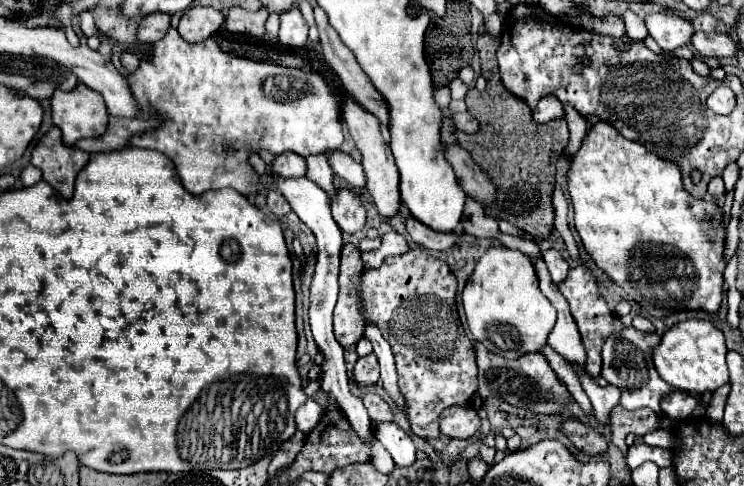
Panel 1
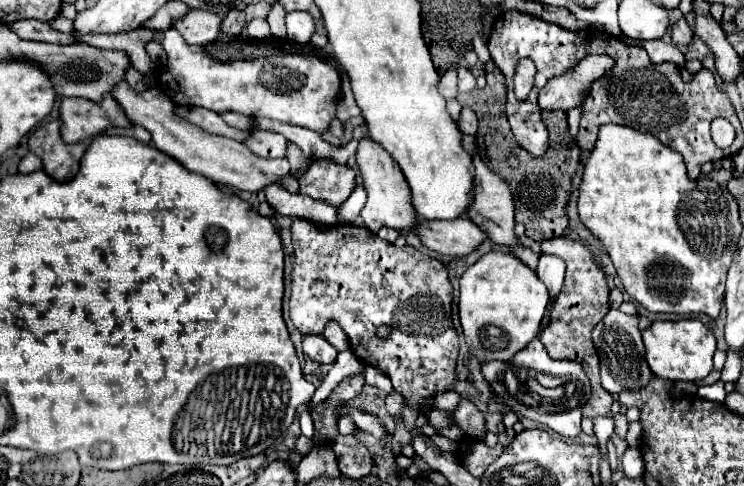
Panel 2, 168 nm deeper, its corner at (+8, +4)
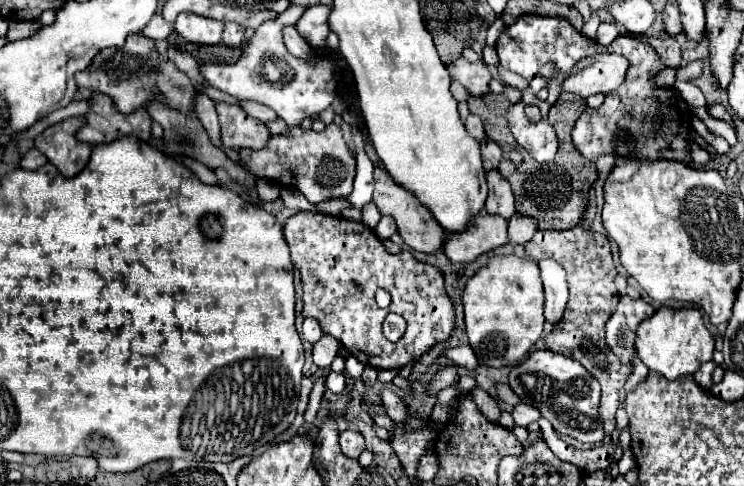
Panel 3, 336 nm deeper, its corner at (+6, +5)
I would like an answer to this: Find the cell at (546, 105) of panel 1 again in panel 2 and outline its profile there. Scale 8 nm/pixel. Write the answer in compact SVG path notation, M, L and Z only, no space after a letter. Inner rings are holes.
M588 55L578 61L568 73L552 77L548 85L540 91L538 103L542 109L562 109L568 111L582 103L588 89L606 73L614 69L614 59L608 55Z

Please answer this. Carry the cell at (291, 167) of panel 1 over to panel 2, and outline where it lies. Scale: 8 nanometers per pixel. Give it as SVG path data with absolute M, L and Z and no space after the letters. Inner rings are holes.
M258 127L250 131L250 137L244 141L244 145L264 159L278 159L286 153L286 137L272 131L262 131Z

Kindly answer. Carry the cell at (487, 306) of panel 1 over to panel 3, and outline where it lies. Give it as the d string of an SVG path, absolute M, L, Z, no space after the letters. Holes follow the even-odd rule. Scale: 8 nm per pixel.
M492 256L488 264L468 278L464 288L466 334L478 360L492 368L514 366L526 358L542 336L544 292L538 276L538 262L518 256Z

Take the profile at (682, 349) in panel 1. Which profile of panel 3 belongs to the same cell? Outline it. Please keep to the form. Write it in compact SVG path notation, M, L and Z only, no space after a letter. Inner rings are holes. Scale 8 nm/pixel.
M660 308L652 318L644 320L636 332L638 358L650 368L660 372L664 378L674 380L686 374L694 374L704 362L712 360L714 338L704 326L702 314L696 308L670 310Z

